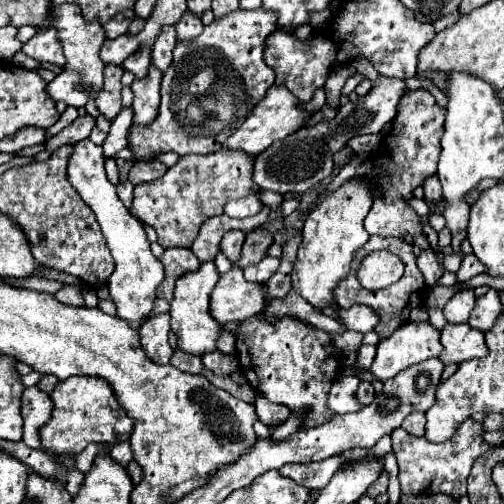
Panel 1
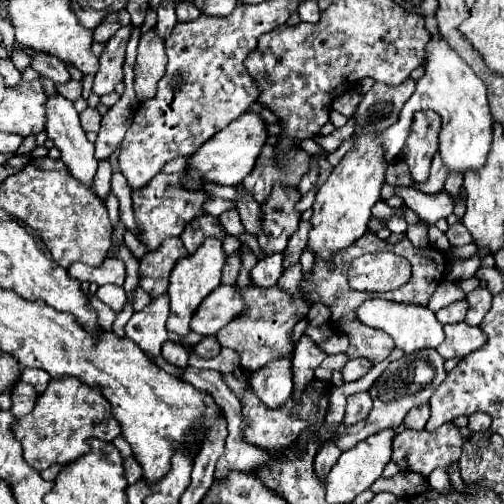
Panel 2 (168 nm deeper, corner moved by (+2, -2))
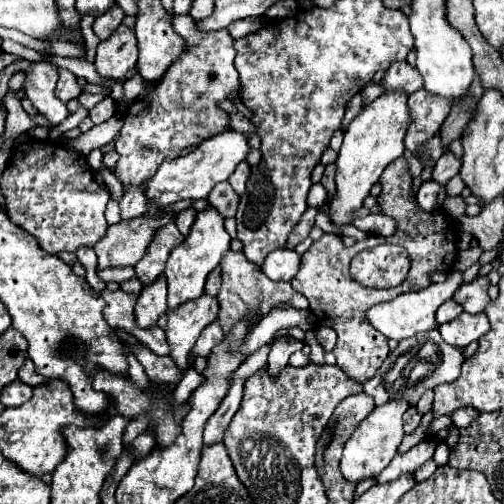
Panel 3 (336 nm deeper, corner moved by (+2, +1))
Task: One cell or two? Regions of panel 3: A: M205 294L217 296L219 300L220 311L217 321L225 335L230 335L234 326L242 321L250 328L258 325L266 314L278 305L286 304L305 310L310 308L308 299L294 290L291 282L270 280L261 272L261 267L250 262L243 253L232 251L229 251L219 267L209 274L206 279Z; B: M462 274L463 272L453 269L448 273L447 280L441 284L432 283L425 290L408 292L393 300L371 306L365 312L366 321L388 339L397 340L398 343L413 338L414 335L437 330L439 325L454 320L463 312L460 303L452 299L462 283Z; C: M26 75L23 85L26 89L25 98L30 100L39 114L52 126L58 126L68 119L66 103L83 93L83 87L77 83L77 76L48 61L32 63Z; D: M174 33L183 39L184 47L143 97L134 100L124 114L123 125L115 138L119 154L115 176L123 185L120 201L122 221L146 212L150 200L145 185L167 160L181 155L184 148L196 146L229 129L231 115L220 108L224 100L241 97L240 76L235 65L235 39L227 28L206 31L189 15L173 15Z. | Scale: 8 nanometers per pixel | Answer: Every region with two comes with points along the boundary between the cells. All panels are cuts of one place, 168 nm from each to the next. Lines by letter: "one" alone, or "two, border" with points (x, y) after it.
A: two, border (220, 266), (221, 284), (217, 295)
B: two, border (451, 299), (446, 299), (435, 310), (435, 320), (438, 325)
C: two, border (58, 68), (58, 80), (54, 92), (65, 103)
D: one

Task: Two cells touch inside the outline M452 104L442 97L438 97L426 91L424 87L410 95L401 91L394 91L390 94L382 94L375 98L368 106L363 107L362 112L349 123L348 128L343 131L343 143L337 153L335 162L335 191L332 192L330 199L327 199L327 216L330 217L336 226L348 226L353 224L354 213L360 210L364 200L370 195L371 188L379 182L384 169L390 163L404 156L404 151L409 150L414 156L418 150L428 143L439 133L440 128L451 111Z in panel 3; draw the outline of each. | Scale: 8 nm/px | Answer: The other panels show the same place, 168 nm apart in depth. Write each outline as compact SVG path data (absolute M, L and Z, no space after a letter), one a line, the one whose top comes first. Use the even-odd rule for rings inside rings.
M424 87L408 95L407 103L410 124L405 134L404 146L405 150L416 156L418 150L439 133L451 111L452 104L426 91Z
M401 91L375 98L343 131L343 143L335 162L335 191L327 199L327 216L336 226L353 224L354 213L360 210L371 188L379 182L384 169L404 156L404 138L410 124L408 95Z

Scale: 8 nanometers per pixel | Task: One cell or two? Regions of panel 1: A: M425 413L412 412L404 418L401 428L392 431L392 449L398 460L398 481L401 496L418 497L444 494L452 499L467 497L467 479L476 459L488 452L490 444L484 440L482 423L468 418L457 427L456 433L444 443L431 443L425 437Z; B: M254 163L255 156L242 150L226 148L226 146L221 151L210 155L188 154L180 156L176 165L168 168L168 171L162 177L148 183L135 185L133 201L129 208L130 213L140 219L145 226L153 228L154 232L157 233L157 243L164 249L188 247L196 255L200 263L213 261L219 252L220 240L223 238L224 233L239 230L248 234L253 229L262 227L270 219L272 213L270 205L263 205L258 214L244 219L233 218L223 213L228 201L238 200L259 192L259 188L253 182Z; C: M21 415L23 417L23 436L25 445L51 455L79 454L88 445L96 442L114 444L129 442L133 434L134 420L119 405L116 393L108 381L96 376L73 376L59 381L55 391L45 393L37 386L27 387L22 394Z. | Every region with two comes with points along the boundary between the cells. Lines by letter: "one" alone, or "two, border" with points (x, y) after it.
A: two, border (401, 428), (409, 434), (424, 436)
B: two, border (222, 214), (209, 216), (200, 225), (190, 247)
C: two, border (50, 394), (49, 396), (52, 401), (51, 416), (39, 429), (40, 444), (45, 450)

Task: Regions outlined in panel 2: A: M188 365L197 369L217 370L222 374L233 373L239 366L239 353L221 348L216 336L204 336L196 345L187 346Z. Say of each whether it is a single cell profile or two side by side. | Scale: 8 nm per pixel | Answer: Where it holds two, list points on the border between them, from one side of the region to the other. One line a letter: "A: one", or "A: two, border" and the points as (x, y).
A: two, border (192, 346), (191, 349), (196, 354), (206, 358), (215, 356), (221, 348)

